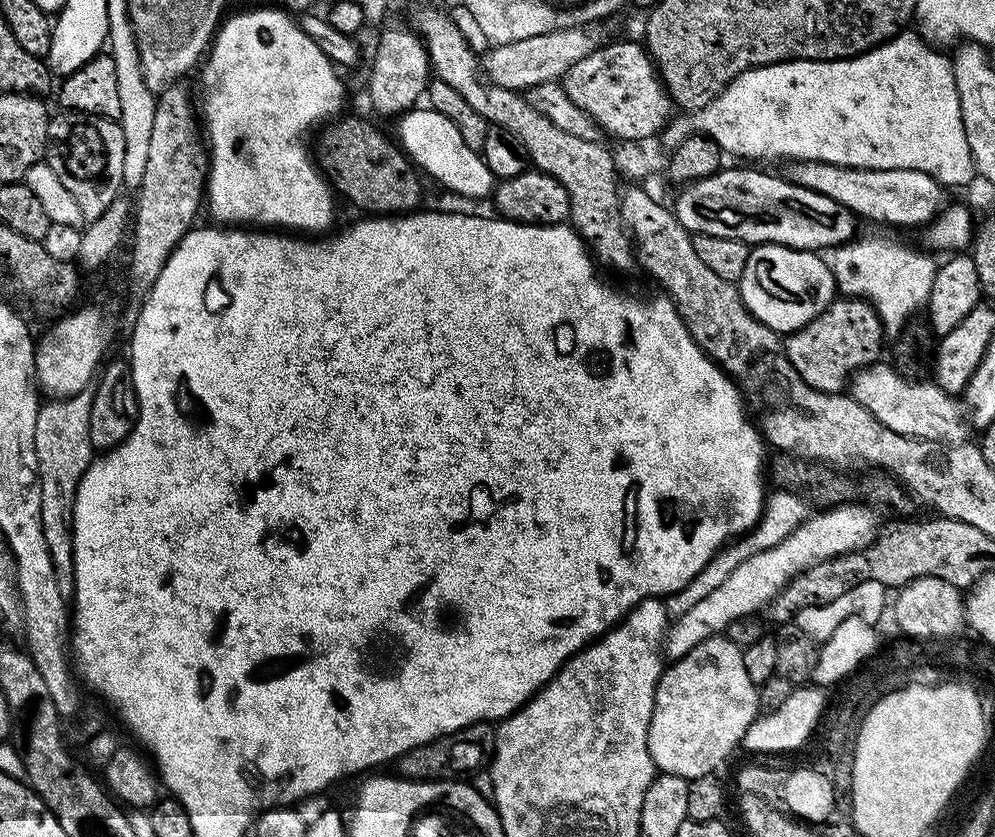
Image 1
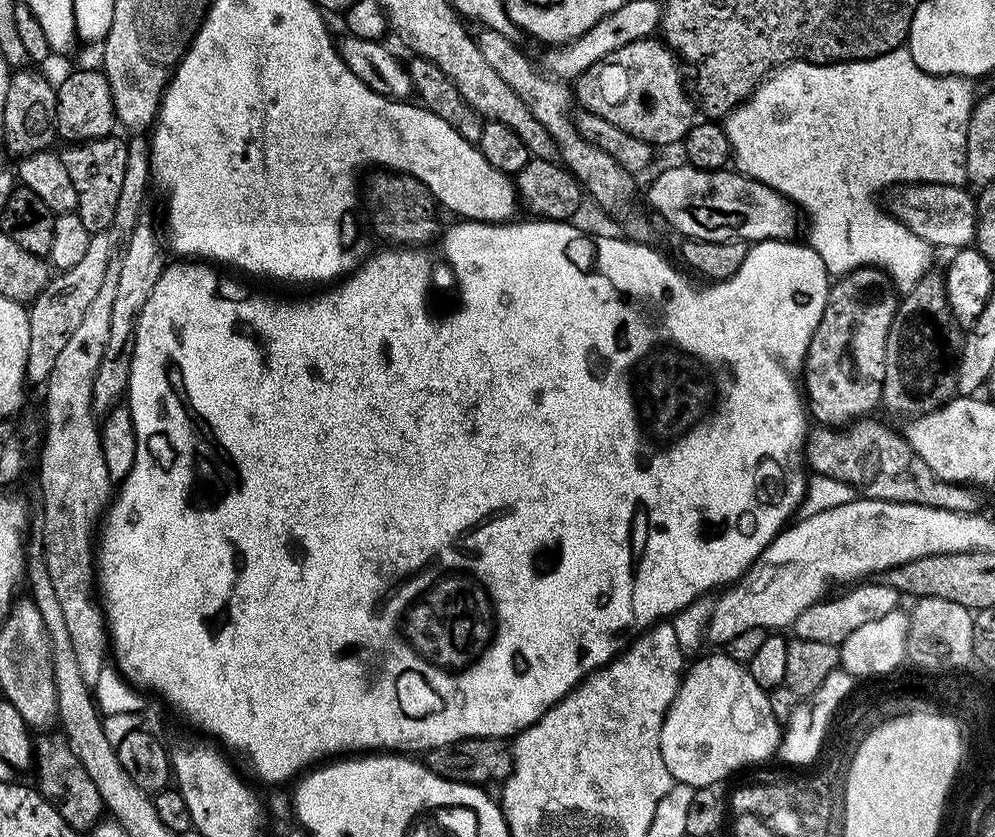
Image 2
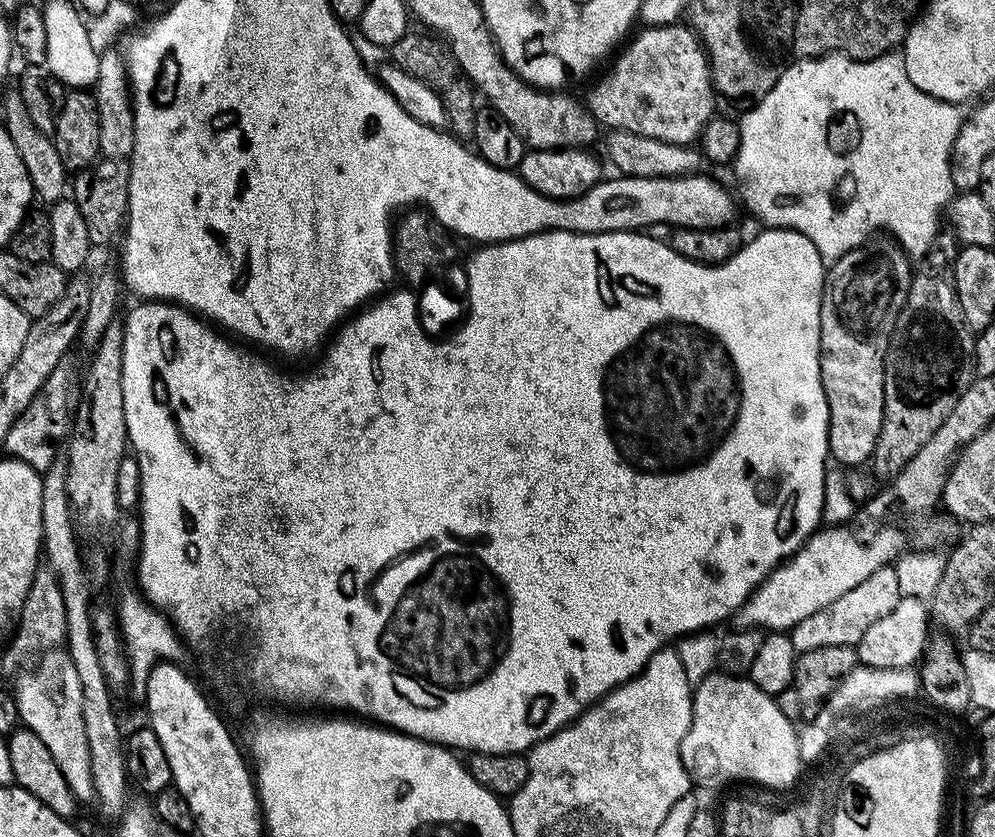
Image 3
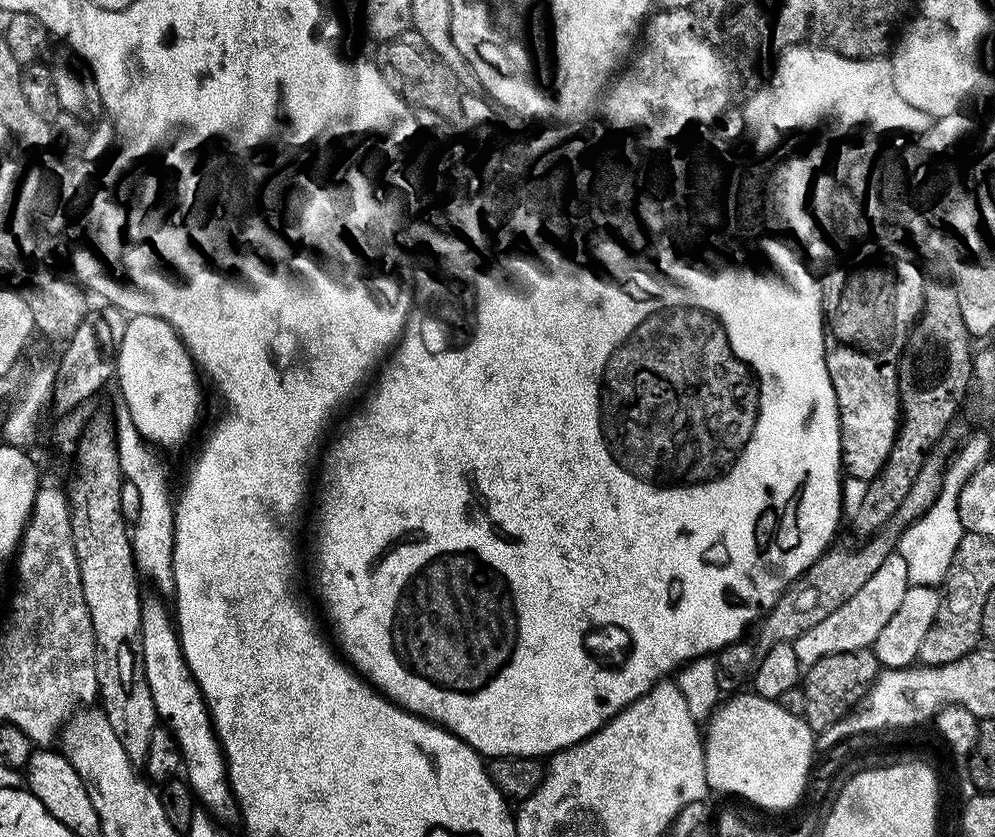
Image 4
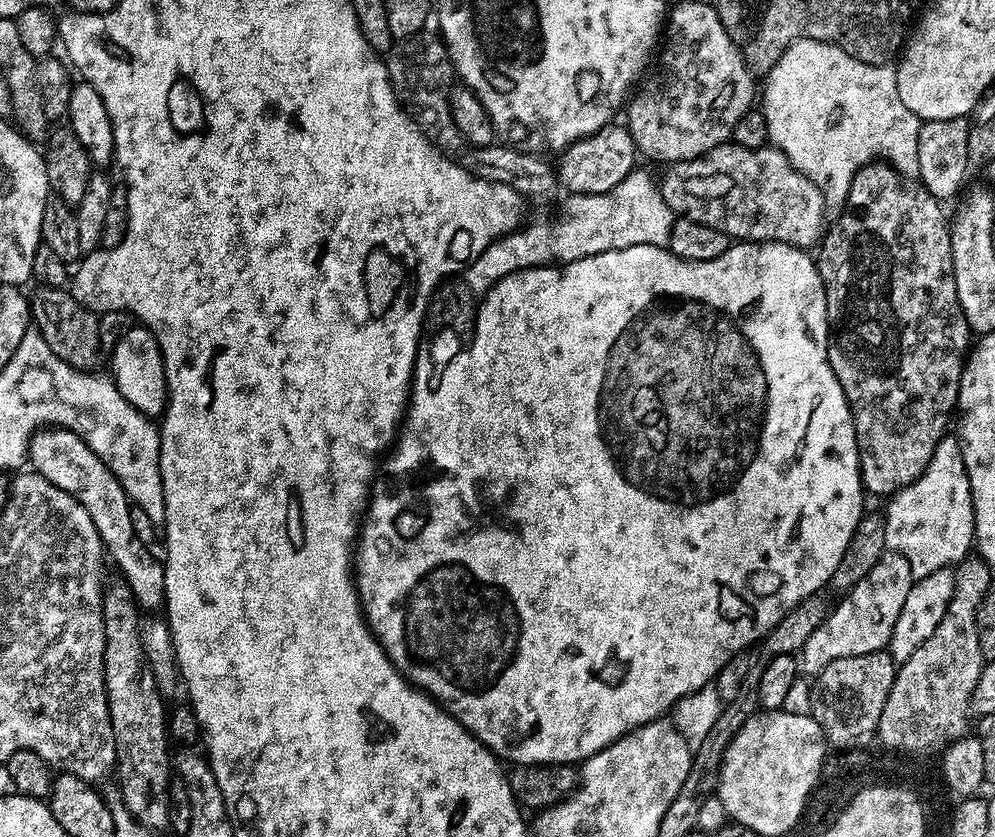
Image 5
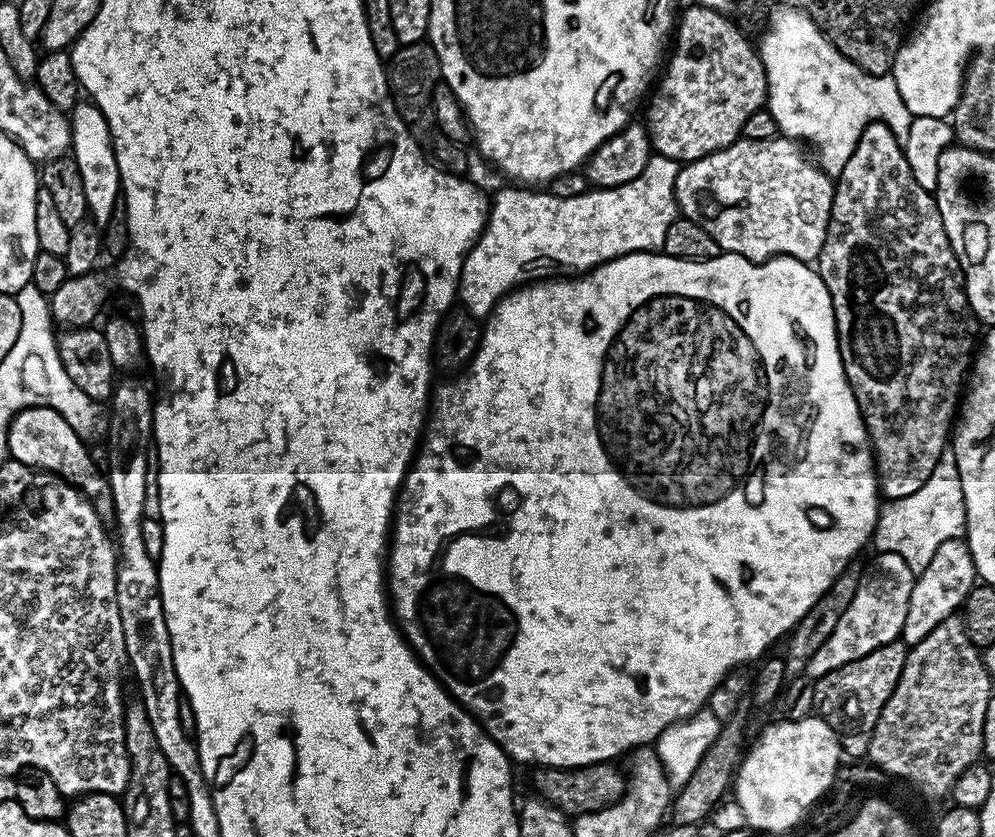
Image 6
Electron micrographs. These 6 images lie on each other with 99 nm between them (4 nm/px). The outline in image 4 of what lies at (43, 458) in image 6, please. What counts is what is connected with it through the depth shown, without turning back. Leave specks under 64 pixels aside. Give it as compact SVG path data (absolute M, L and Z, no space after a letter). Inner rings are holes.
M154 598L143 599L140 606L140 636L143 638L143 672L150 686L157 717L170 729L184 759L184 776L199 803L217 819L235 817L236 803L228 783L227 760L212 725L200 688L181 650L179 635L170 612Z

